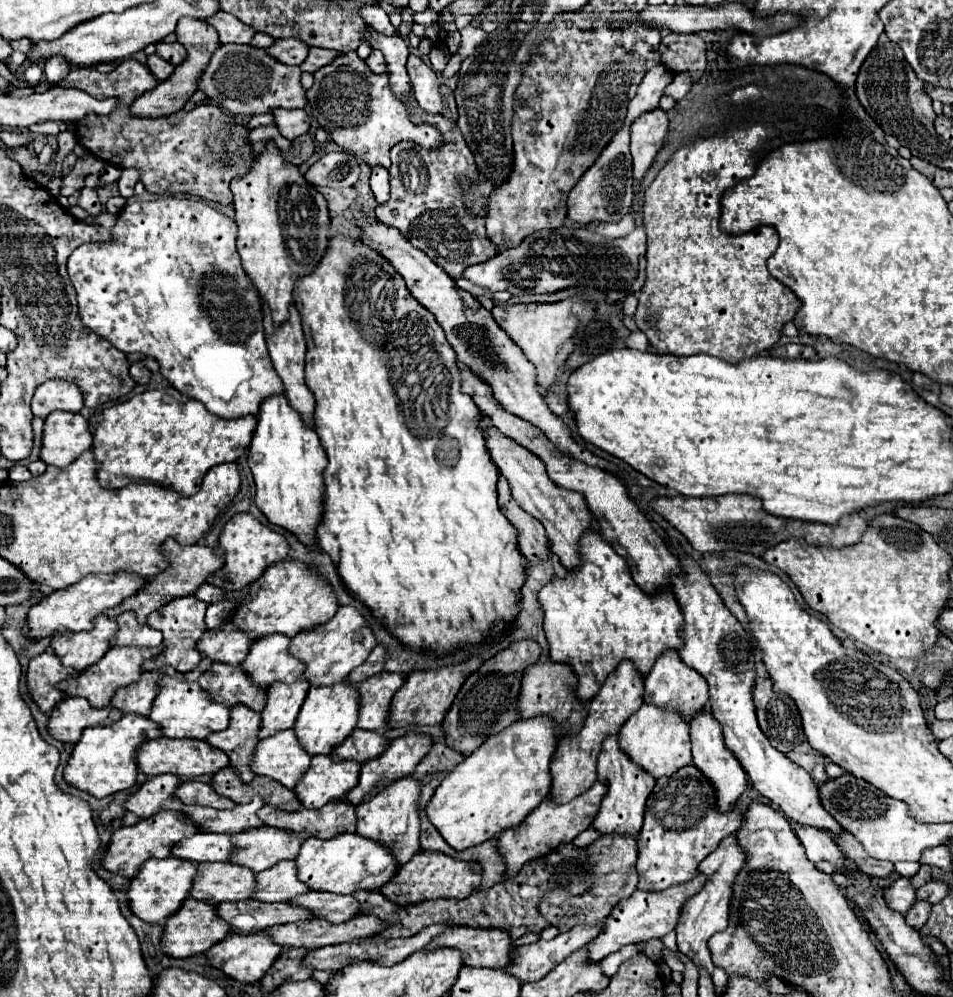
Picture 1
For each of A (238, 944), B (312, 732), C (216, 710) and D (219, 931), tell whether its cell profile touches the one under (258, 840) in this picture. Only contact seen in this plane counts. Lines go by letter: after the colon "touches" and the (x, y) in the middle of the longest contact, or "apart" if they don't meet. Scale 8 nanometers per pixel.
A: apart
B: apart
C: apart
D: apart

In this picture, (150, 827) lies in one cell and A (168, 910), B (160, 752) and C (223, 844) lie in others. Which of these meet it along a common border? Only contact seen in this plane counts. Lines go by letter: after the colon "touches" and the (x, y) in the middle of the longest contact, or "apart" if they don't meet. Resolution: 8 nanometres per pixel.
A: touches (148, 860)
B: apart
C: touches (181, 840)

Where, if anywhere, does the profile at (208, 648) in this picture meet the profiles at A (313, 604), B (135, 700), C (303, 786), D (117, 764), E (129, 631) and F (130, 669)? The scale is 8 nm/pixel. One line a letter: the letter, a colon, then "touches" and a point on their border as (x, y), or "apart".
A: touches (243, 630)
B: apart
C: apart
D: apart
E: apart
F: apart

